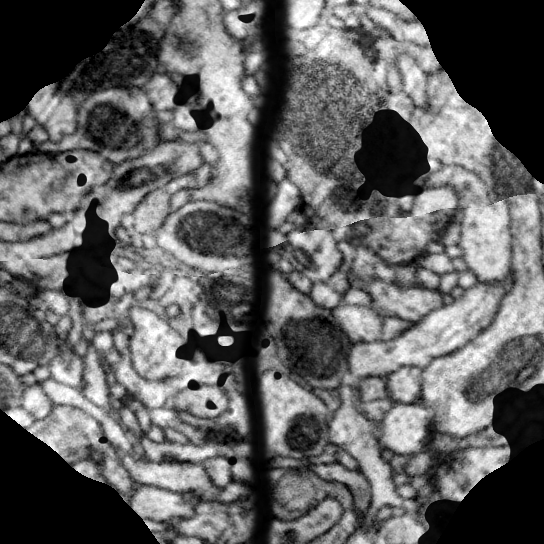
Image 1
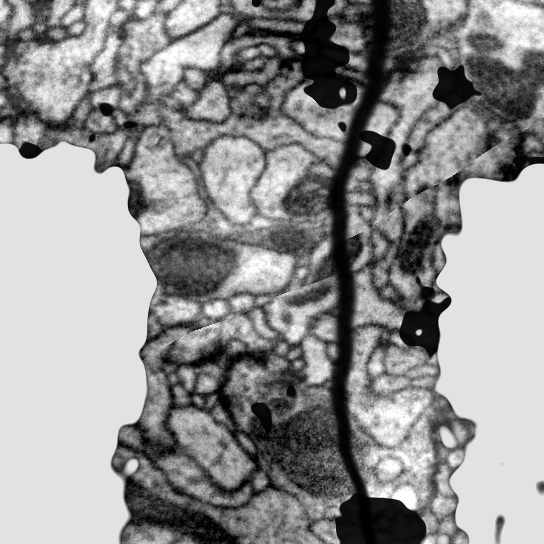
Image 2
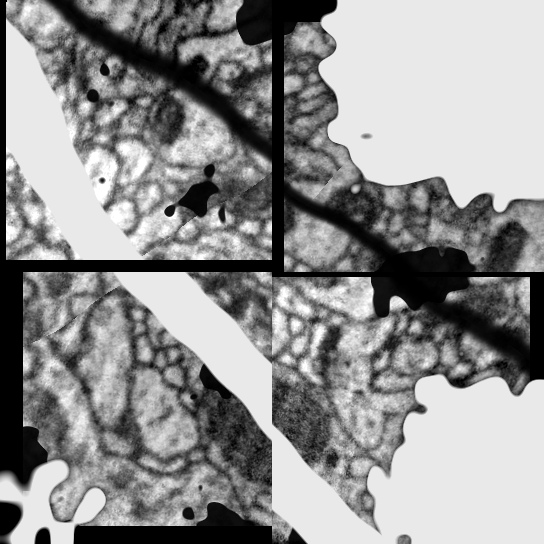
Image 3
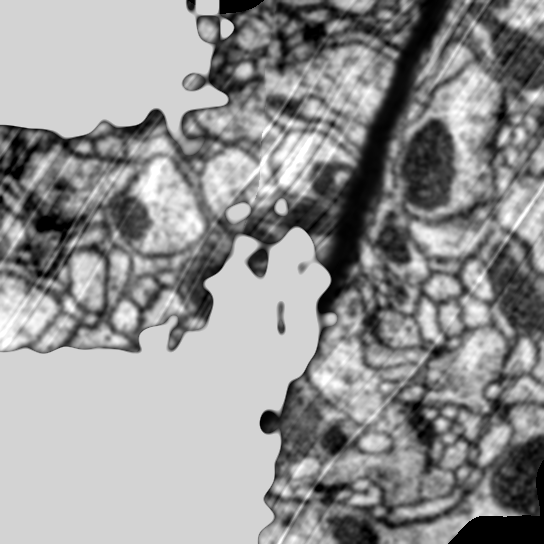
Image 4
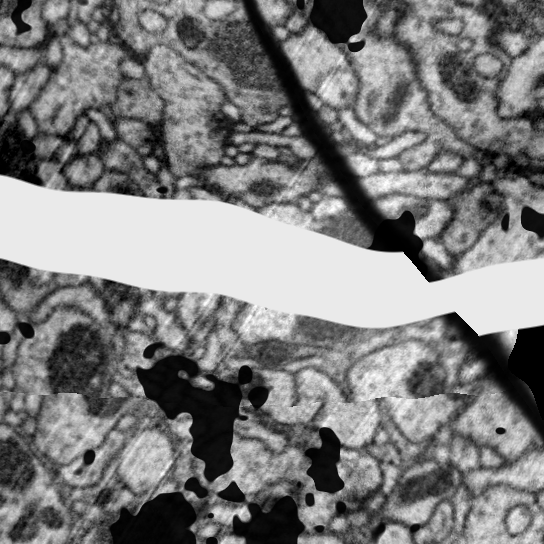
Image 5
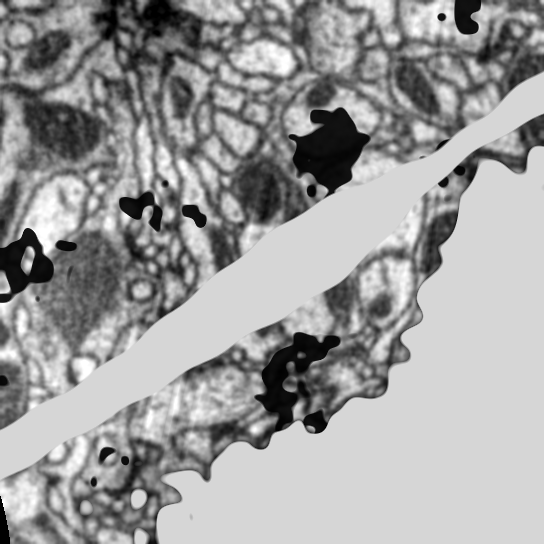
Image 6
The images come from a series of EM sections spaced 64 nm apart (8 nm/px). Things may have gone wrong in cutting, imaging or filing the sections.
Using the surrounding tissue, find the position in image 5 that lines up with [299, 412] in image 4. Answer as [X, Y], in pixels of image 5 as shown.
[223, 60]

